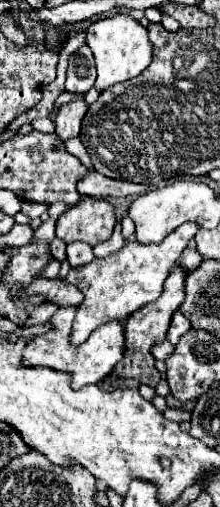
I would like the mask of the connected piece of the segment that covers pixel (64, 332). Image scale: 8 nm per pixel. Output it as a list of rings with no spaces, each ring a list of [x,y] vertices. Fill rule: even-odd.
[[[76,308],[56,310],[54,316],[50,318],[52,330],[42,336],[36,336],[32,342],[26,344],[22,366],[44,366],[50,370],[68,372],[72,376],[70,386],[76,390],[86,384],[96,384],[98,380],[104,380],[110,374],[110,370],[122,360],[122,356],[124,356],[124,326],[120,322],[108,322],[108,324],[96,328],[86,342],[82,342],[80,346],[72,346],[72,344],[68,344],[68,336],[72,330],[74,316],[76,316]]]

